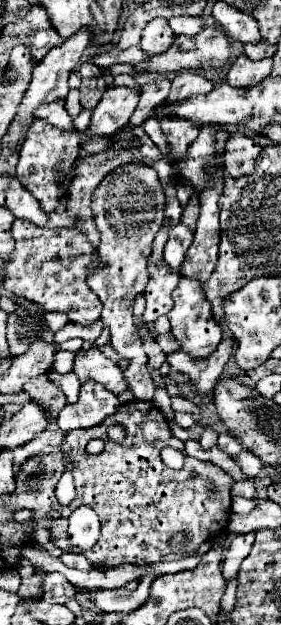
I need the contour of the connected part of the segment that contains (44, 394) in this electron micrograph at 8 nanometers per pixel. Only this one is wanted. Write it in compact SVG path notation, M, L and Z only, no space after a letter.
M43 373L35 379L29 379L23 387L31 399L39 401L49 413L51 413L51 429L55 429L55 419L59 415L59 411L67 405L67 399L65 399L65 393L61 389L55 387L53 381L49 381L49 375Z

